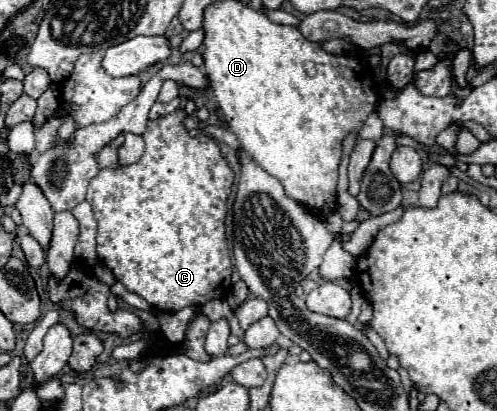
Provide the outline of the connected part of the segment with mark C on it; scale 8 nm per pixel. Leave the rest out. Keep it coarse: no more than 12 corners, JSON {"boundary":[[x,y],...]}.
{"boundary":[[184,109],[86,193],[98,259],[160,311],[224,299],[234,171]]}

